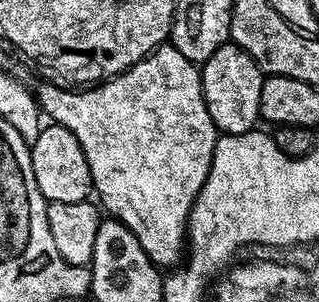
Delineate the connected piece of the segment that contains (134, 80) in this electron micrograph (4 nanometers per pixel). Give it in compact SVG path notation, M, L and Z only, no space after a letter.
M162 44L122 74L92 88L56 85L36 87L37 105L50 123L67 128L79 140L79 148L87 156L89 181L96 201L106 215L135 232L135 240L143 244L143 252L149 254L158 268L176 267L183 258L189 213L209 175L219 137L211 112L207 112L200 69L172 44Z

